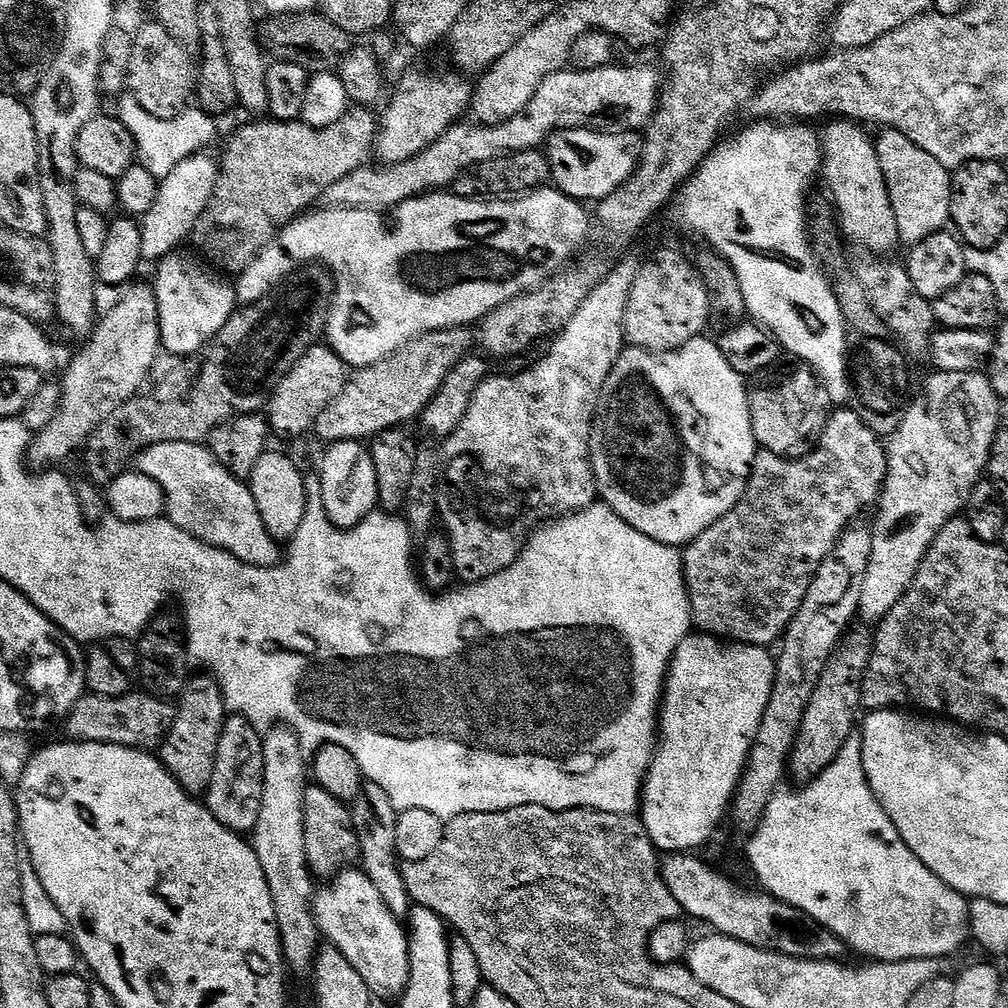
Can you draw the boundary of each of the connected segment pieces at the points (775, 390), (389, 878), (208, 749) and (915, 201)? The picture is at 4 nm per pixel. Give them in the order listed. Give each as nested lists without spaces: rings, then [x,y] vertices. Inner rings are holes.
[[[777,362],[756,373],[750,384],[748,405],[757,445],[766,452],[799,458],[809,451],[810,445],[823,432],[830,415],[830,401],[820,377],[807,364],[784,363]]]
[[[368,782],[360,789],[356,799],[351,801],[352,828],[356,832],[358,845],[358,860],[361,860],[362,871],[374,882],[378,894],[382,894],[382,900],[386,902],[394,915],[401,918],[409,915],[414,901],[406,890],[406,882],[402,871],[401,861],[396,850],[396,818],[397,810],[386,798],[386,790],[382,786]],[[397,860],[397,861],[396,861]]]
[[[193,675],[178,697],[180,709],[175,709],[170,731],[162,741],[162,759],[165,768],[191,796],[200,798],[207,793],[214,774],[218,742],[224,729],[226,709],[219,686],[211,675]]]
[[[884,130],[881,133],[881,136],[875,137],[874,140],[876,157],[882,168],[884,184],[888,187],[888,197],[896,215],[900,239],[909,245],[917,244],[926,238],[930,238],[934,233],[949,227],[952,214],[952,179],[950,172],[944,165],[939,164],[933,156],[926,154],[926,150],[914,146],[914,142],[910,142],[910,138],[906,138],[902,133],[891,130]]]

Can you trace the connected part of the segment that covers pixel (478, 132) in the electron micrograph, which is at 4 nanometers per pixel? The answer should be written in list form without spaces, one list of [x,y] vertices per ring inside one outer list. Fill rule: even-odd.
[[[616,68],[565,70],[555,72],[530,98],[522,112],[501,124],[456,122],[436,142],[416,157],[392,167],[365,166],[348,172],[326,190],[325,205],[334,208],[370,208],[391,210],[404,200],[433,190],[455,185],[465,172],[487,160],[496,160],[510,152],[539,149],[553,132],[561,128],[590,127],[597,130],[611,126],[616,130],[640,130],[651,121],[660,99],[662,76],[652,68]]]

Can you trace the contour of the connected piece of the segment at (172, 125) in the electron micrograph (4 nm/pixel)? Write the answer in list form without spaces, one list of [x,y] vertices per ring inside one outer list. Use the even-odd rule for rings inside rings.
[[[131,94],[121,95],[120,98],[118,117],[135,140],[135,155],[139,163],[157,178],[168,176],[170,170],[184,160],[184,154],[190,154],[190,150],[198,154],[198,146],[202,146],[202,142],[211,145],[215,141],[217,121],[199,106],[189,106],[174,118],[163,120],[154,118],[154,114],[147,112]]]

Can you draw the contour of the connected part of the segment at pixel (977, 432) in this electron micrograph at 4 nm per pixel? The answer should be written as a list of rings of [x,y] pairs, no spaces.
[[[971,370],[962,373],[933,371],[933,376],[924,384],[924,393],[915,400],[914,403],[905,411],[902,422],[892,433],[886,444],[888,454],[888,477],[884,479],[884,490],[880,493],[878,501],[878,509],[880,513],[876,516],[876,528],[872,532],[872,553],[870,554],[870,566],[864,575],[864,585],[862,586],[862,594],[860,595],[860,610],[858,613],[859,619],[873,620],[879,622],[884,619],[886,614],[890,614],[890,610],[894,610],[894,606],[908,593],[908,587],[914,582],[916,573],[920,571],[920,565],[924,562],[924,556],[932,549],[932,543],[936,541],[940,531],[951,520],[957,519],[965,511],[969,496],[972,495],[973,488],[981,483],[983,474],[989,467],[992,455],[992,444],[995,442],[998,433],[1001,431],[1000,425],[1000,404],[1001,397],[997,396],[996,389],[992,387],[992,381],[987,375],[984,376],[978,370]]]

